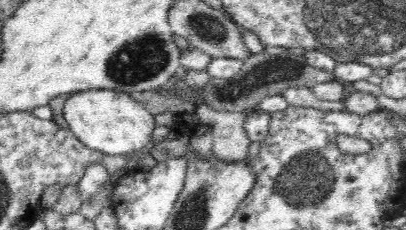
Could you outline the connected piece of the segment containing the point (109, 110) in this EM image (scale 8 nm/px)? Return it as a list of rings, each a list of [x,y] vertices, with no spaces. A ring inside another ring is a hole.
[[[90,89],[71,93],[62,114],[61,120],[68,123],[80,142],[110,156],[142,150],[152,142],[152,130],[157,127],[155,115],[144,109],[127,92],[114,89]]]

